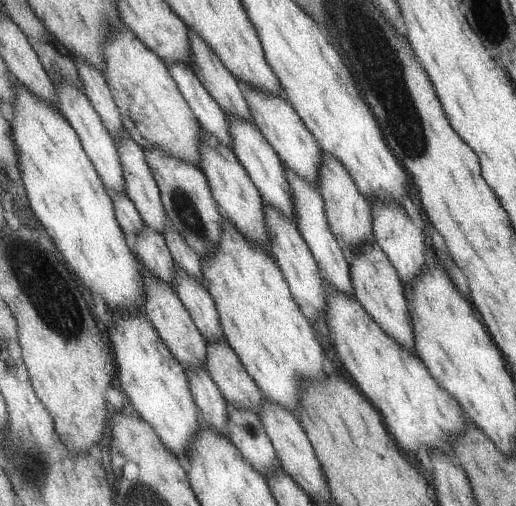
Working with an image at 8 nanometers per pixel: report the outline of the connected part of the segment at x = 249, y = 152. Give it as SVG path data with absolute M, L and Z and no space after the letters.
M230 115L226 116L229 135L231 136L231 149L236 154L236 158L238 158L240 164L246 169L254 186L259 190L262 200L271 204L278 212L283 213L285 217L295 222L293 198L280 157L253 121L231 117Z

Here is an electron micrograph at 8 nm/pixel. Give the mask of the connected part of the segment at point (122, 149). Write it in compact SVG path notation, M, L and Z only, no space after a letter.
M126 131L115 140L115 147L122 167L125 194L138 209L143 224L163 234L168 220L158 185L146 164L144 148Z

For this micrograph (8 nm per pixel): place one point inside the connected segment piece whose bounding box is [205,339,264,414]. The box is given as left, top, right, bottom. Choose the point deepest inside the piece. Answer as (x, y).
(223, 365)

